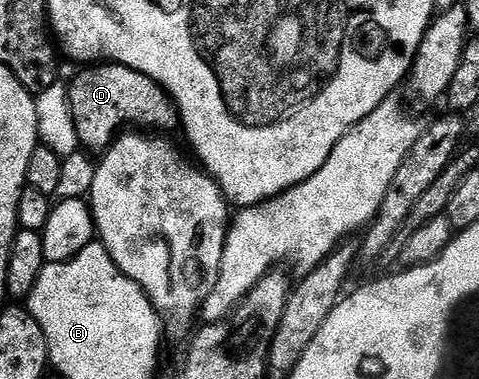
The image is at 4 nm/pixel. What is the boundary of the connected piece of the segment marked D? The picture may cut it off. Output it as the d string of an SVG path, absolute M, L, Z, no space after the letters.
M99 62L94 66L83 66L72 80L69 80L67 93L69 94L69 106L73 110L73 123L77 126L77 138L84 149L88 148L96 154L102 153L111 147L111 143L130 124L140 124L140 129L150 130L155 134L171 134L180 127L179 111L173 102L173 98L153 78L141 74L124 64L112 64L110 62Z

